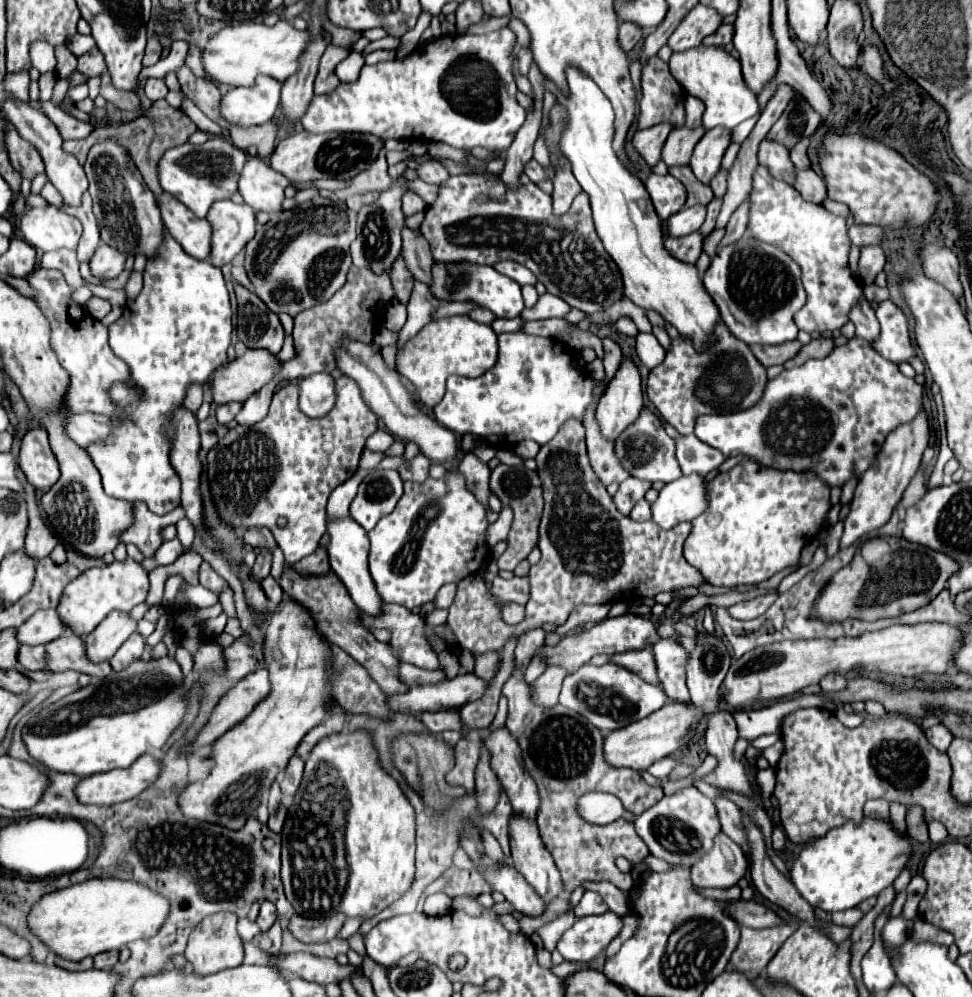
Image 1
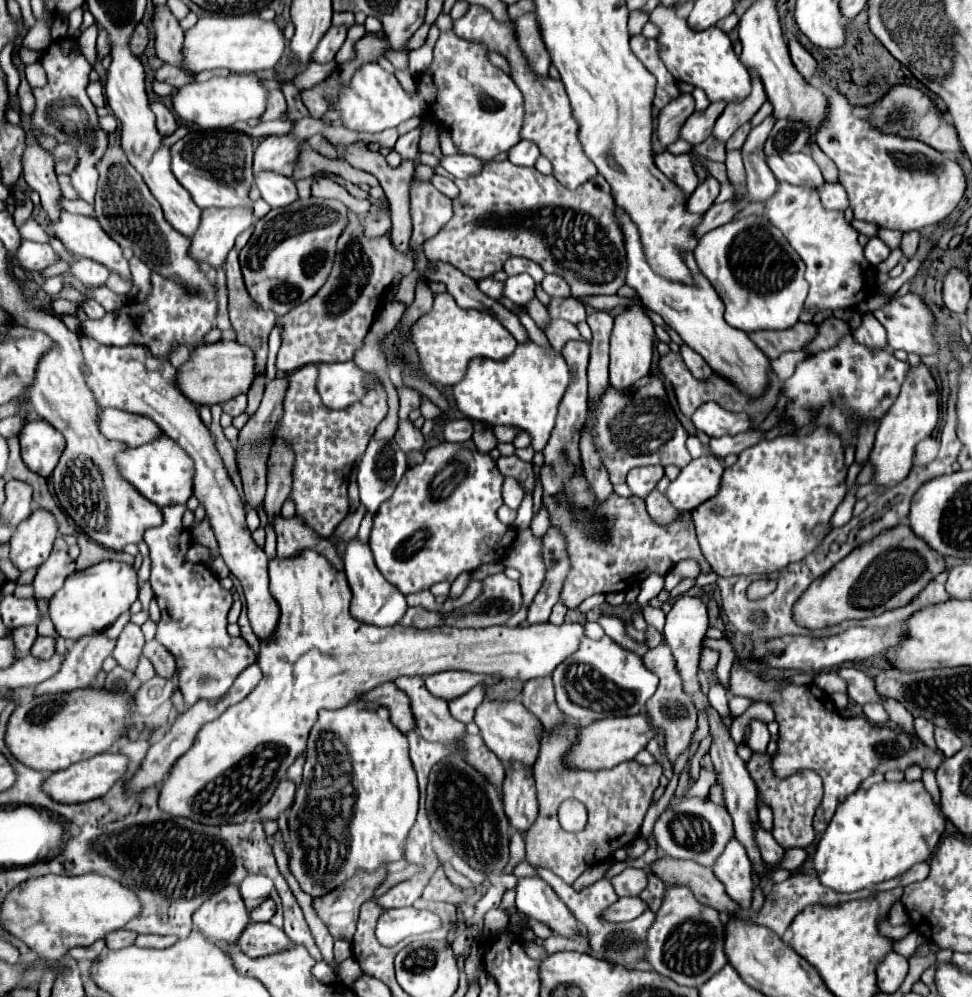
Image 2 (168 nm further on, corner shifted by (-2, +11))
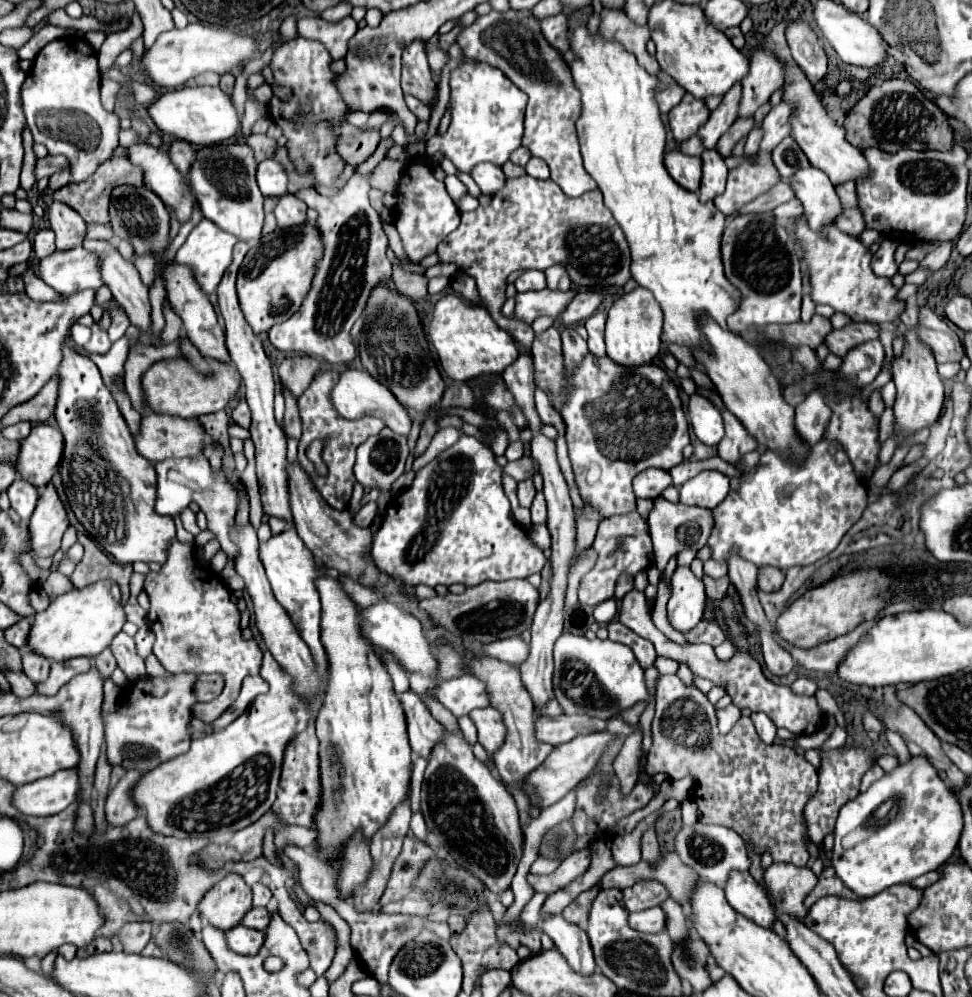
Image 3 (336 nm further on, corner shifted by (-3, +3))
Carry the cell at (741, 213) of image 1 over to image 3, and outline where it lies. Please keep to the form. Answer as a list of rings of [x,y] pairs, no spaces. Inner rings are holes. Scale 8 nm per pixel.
[[[776,104],[762,124],[764,140],[760,152],[772,152],[790,134],[790,104]]]

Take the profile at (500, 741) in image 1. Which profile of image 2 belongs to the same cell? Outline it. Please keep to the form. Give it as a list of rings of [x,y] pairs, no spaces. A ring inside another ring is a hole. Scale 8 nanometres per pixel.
[[[483,700],[483,704],[475,710],[475,724],[481,730],[481,736],[491,752],[495,752],[497,758],[505,766],[513,762],[521,762],[525,766],[533,766],[537,760],[537,750],[539,750],[539,740],[537,740],[537,728],[539,720],[519,702],[489,702]]]

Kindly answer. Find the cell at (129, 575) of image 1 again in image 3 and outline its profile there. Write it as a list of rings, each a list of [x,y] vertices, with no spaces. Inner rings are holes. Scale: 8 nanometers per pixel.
[[[100,580],[82,590],[72,590],[52,600],[44,612],[36,612],[30,626],[30,640],[26,648],[38,656],[54,662],[64,662],[78,656],[94,658],[106,650],[112,638],[122,630],[126,622],[124,608],[120,604],[120,588],[112,580]]]

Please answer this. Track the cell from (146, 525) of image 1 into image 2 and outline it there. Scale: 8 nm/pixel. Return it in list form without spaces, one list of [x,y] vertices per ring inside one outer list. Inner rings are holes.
[[[185,504],[165,506],[163,524],[149,528],[143,540],[151,552],[151,586],[155,600],[161,610],[161,622],[157,624],[157,640],[171,650],[177,658],[179,688],[185,704],[195,704],[197,700],[221,698],[241,670],[255,662],[255,652],[243,638],[231,638],[227,634],[227,614],[233,604],[231,592],[219,586],[217,576],[205,564],[191,564],[185,560],[185,552],[191,546],[191,538],[183,534],[181,518],[185,514]]]

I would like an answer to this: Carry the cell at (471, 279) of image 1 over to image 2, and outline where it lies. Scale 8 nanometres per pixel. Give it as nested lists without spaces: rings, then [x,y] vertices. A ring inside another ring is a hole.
[[[529,274],[509,276],[503,288],[503,296],[517,306],[525,306],[535,296],[535,282]]]

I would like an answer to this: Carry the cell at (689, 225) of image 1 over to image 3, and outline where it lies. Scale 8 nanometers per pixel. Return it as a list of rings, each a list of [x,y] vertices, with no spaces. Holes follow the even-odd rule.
[[[716,150],[702,152],[702,184],[700,184],[700,200],[712,200],[714,196],[724,192],[728,168],[724,164],[724,156]]]

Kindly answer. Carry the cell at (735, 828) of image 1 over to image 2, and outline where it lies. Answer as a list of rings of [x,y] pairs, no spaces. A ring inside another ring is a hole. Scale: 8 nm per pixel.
[[[757,820],[753,822],[753,830],[755,830],[755,842],[757,842],[757,848],[761,852],[761,858],[769,864],[777,864],[783,856],[783,848],[773,840],[771,832],[765,832],[761,828],[761,824]]]

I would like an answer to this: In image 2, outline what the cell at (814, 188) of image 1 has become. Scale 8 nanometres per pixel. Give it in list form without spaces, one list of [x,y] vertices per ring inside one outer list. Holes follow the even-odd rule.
[[[825,182],[821,188],[819,188],[819,196],[821,196],[821,202],[827,210],[845,210],[849,206],[849,200],[847,200],[847,192],[845,188],[839,184],[839,182]]]

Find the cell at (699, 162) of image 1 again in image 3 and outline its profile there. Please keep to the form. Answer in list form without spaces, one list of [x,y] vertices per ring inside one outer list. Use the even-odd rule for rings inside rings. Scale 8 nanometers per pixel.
[[[760,44],[750,58],[750,70],[746,80],[742,80],[742,100],[740,116],[752,116],[756,108],[772,96],[776,88],[782,86],[782,64],[774,60],[776,52],[766,52]]]

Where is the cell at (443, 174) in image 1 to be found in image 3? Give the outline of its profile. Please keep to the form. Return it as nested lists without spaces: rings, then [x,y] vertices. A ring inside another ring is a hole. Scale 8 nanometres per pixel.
[[[490,162],[478,164],[472,170],[472,178],[476,180],[476,184],[480,186],[480,190],[486,196],[494,196],[494,192],[498,192],[498,188],[502,188],[502,184],[506,182],[502,166],[496,166],[496,164],[490,164]]]

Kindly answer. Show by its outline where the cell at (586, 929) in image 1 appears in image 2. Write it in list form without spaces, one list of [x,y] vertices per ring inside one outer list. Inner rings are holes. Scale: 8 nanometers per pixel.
[[[619,898],[615,904],[611,904],[603,912],[605,922],[629,922],[643,914],[647,910],[647,904],[641,898]]]

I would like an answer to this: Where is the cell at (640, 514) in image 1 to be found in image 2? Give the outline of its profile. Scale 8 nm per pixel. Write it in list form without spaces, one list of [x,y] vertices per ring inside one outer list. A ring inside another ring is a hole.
[[[653,490],[647,498],[645,498],[645,504],[647,504],[647,512],[651,514],[651,518],[659,524],[669,524],[673,522],[677,516],[679,516],[679,510],[675,510],[669,500],[665,498],[665,494],[661,494],[659,490]]]

